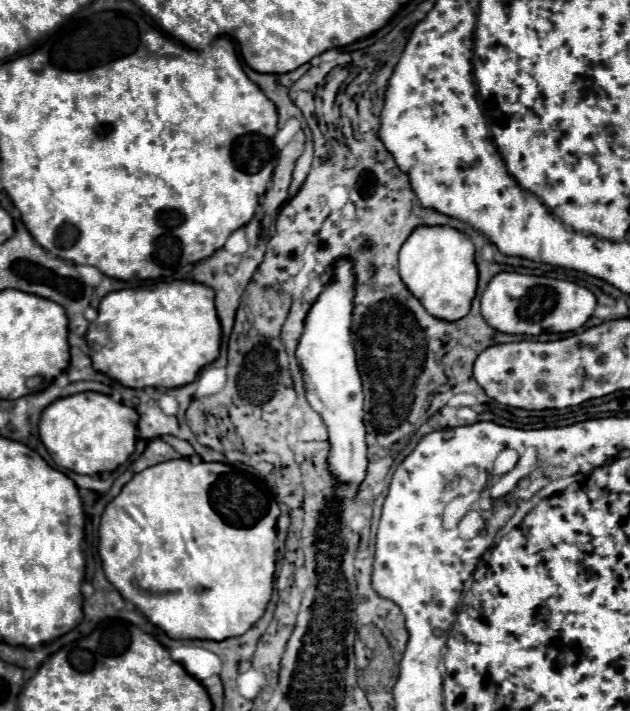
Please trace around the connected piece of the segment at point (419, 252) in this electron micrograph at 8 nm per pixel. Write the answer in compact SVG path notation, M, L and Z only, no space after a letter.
M418 226L400 248L400 276L408 290L422 302L422 306L440 320L460 320L470 312L470 302L478 286L478 268L474 262L476 248L472 240L450 226Z

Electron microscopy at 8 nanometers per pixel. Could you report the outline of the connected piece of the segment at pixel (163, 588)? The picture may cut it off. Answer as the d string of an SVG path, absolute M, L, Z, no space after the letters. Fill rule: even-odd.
M180 458L160 462L134 474L134 478L124 484L122 492L106 506L98 528L98 554L108 582L122 594L124 600L130 600L172 640L196 638L222 642L226 638L242 636L262 618L272 598L276 570L274 540L276 520L280 516L276 498L258 476L242 472L230 464L226 464L228 472L220 472L220 476L212 482L212 466L216 464L218 462L192 464L188 458ZM244 504L256 504L262 508L244 508Z

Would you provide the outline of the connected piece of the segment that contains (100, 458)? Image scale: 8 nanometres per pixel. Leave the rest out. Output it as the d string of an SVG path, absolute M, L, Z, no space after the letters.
M80 392L66 398L58 398L52 402L40 418L40 440L46 446L48 454L56 462L56 466L66 468L76 474L98 474L98 472L112 472L120 464L128 460L128 456L134 452L136 444L136 424L138 424L138 412L134 408L128 408L120 402L114 402L106 394L98 392Z

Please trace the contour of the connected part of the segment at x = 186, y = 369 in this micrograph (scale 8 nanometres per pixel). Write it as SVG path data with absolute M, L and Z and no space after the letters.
M174 280L156 282L152 288L124 288L110 292L98 306L98 318L86 332L92 364L98 372L118 380L128 388L178 388L190 384L198 372L218 358L220 348L220 322L214 308L214 290L210 286Z

